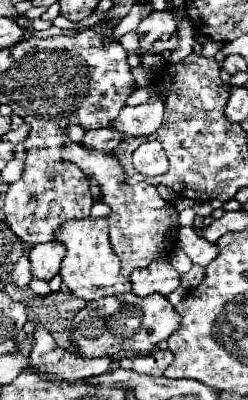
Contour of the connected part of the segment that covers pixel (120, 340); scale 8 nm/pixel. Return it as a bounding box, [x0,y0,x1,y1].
[71,294,179,358]

